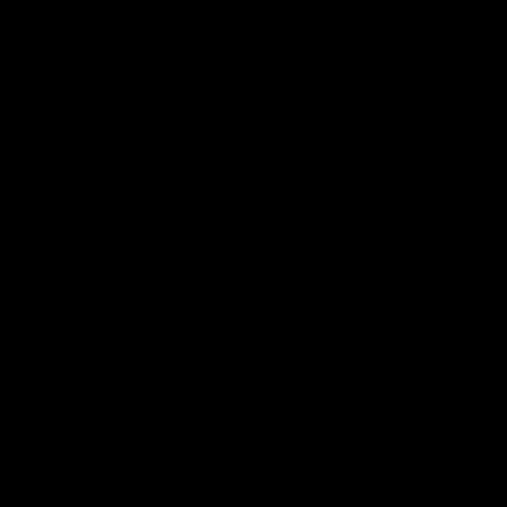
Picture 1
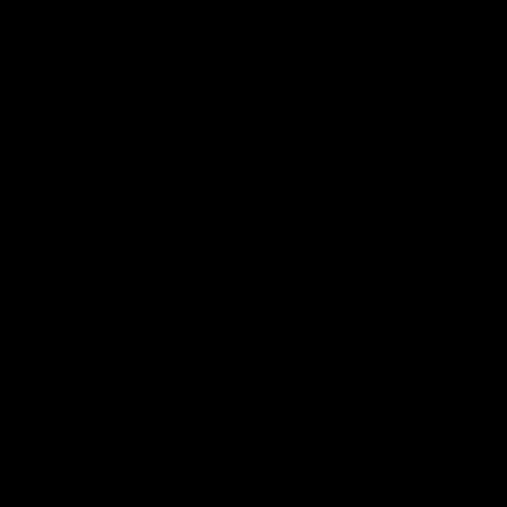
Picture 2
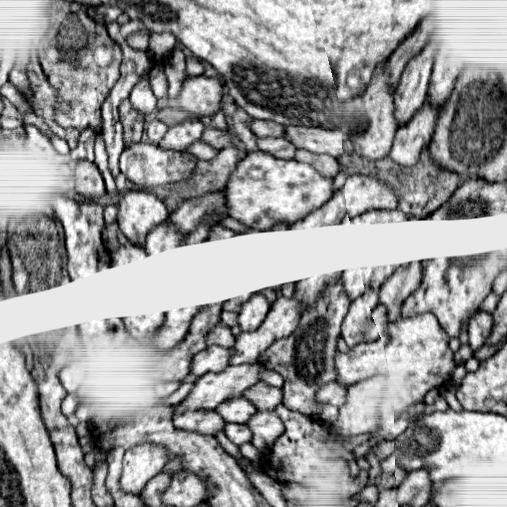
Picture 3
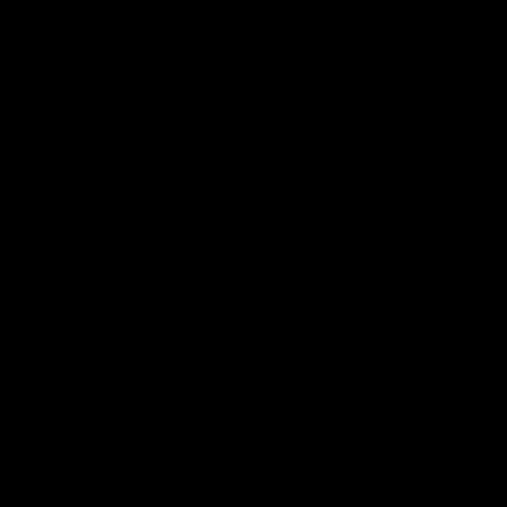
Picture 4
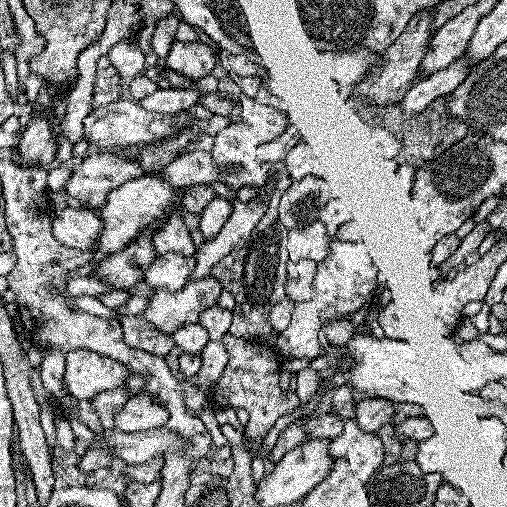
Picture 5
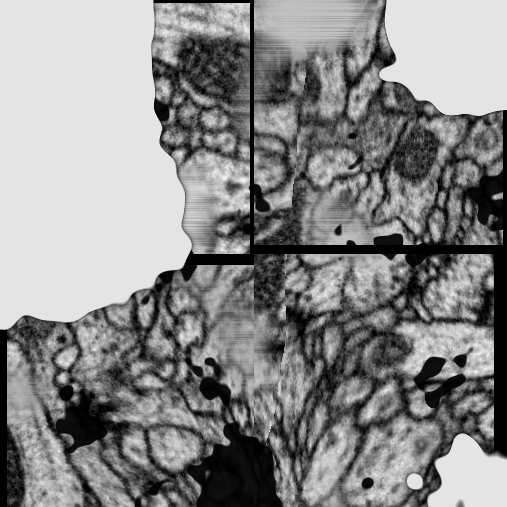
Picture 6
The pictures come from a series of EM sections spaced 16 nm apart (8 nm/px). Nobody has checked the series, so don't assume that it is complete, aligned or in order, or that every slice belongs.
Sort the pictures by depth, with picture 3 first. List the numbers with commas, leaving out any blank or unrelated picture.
3, 6, 5

